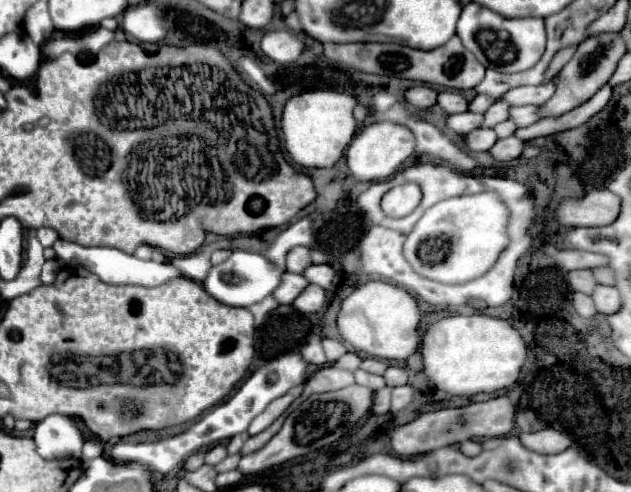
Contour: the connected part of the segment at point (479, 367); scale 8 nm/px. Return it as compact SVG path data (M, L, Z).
M450 315L428 327L420 341L424 375L448 395L494 393L510 387L526 359L526 345L508 321L488 315Z

